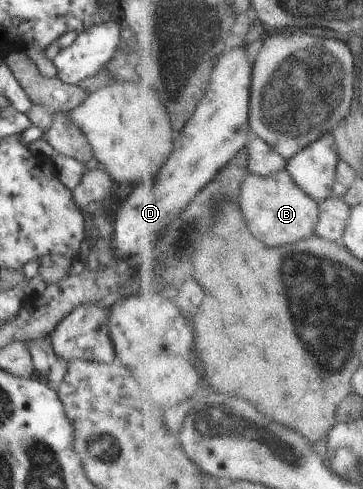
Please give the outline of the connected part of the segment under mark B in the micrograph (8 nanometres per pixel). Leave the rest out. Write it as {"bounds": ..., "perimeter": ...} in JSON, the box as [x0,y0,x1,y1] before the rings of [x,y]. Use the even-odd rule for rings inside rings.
{"bounds":[242,171,320,247],"perimeter":[[[288,171],[268,178],[252,173],[243,184],[242,210],[249,229],[253,235],[257,235],[257,239],[263,239],[269,247],[277,247],[297,243],[316,234],[320,225],[320,203],[313,196],[307,195]]]}

